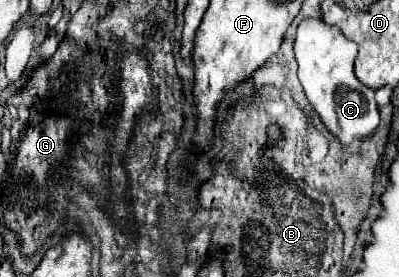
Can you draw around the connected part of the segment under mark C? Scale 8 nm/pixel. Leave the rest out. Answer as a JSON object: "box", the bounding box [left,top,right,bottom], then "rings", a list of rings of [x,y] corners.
{"box":[294,18,378,144],"rings":[[[306,18],[296,28],[294,54],[306,98],[328,130],[338,136],[342,144],[350,144],[354,138],[368,138],[378,126],[378,106],[374,102],[374,90],[364,86],[354,74],[358,44],[346,38],[338,26],[330,26],[320,18]]]}

